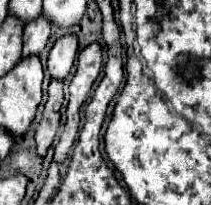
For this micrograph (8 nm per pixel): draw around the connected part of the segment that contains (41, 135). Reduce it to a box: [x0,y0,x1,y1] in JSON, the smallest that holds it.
[34,79,62,157]

